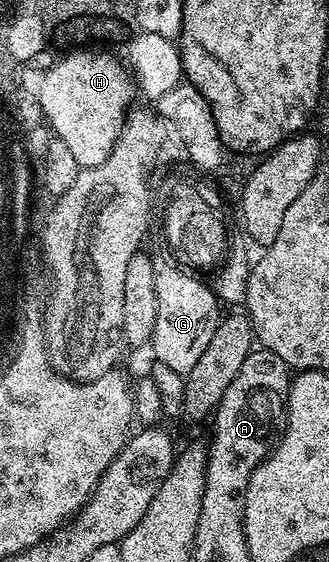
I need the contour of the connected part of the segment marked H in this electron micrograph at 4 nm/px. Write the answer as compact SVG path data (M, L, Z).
M111 52L102 57L71 58L59 69L38 79L37 87L43 106L51 115L55 137L65 140L79 167L102 164L119 138L123 122L133 106L131 101L137 98L136 83L128 67L122 61L119 63Z

